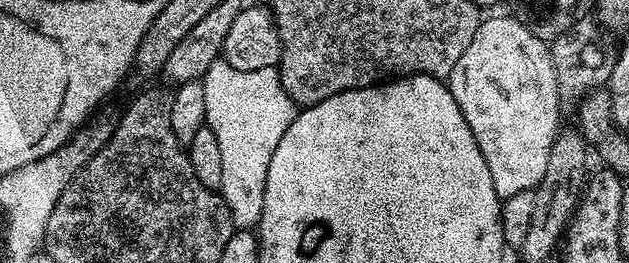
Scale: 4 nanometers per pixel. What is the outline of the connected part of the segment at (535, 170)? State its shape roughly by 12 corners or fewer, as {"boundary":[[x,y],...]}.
{"boundary":[[486,17],[447,85],[498,198],[563,126],[546,42]]}

